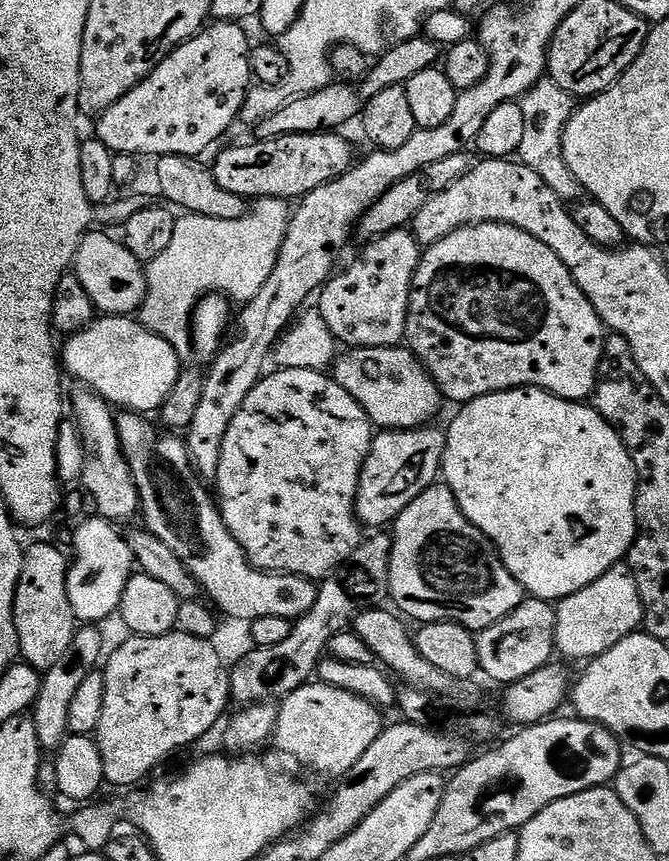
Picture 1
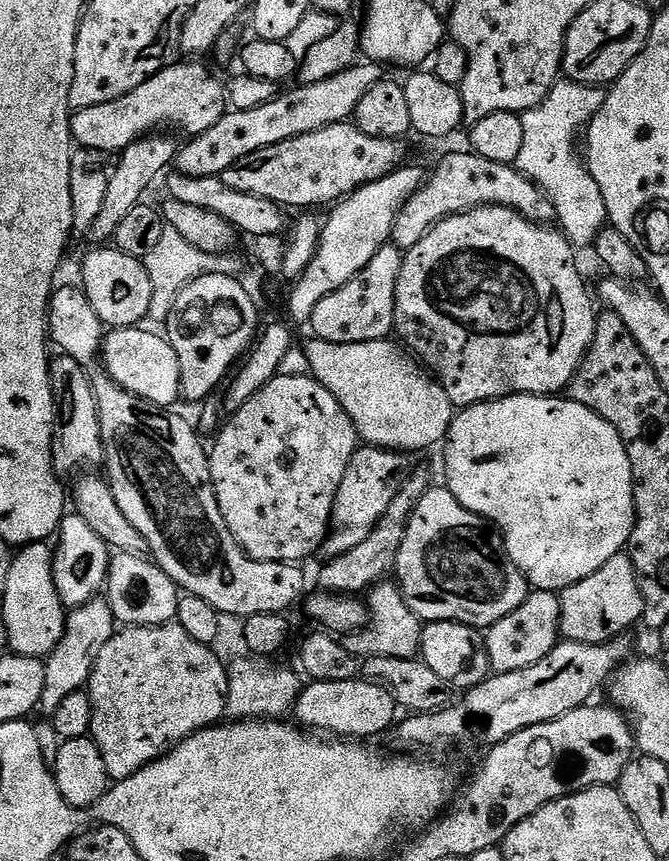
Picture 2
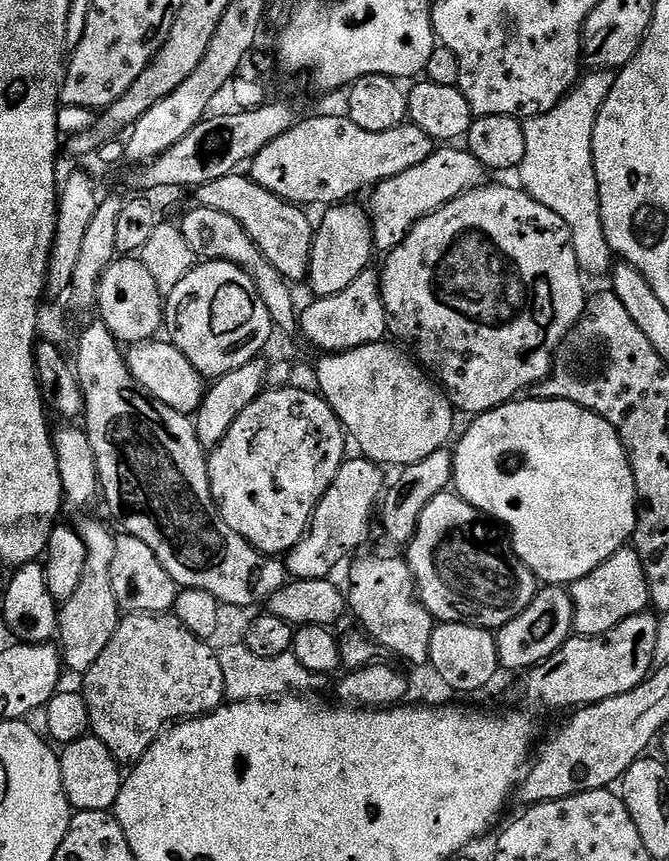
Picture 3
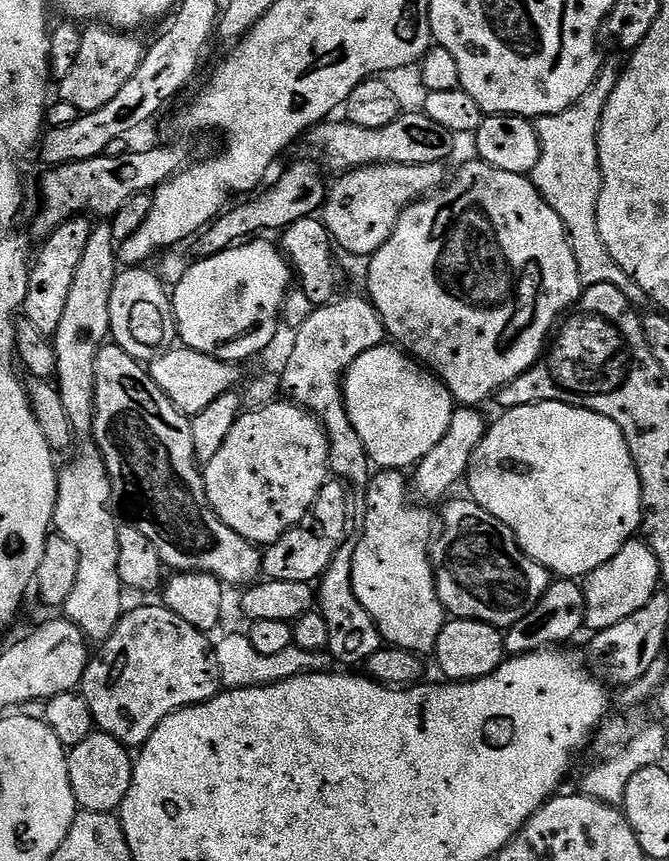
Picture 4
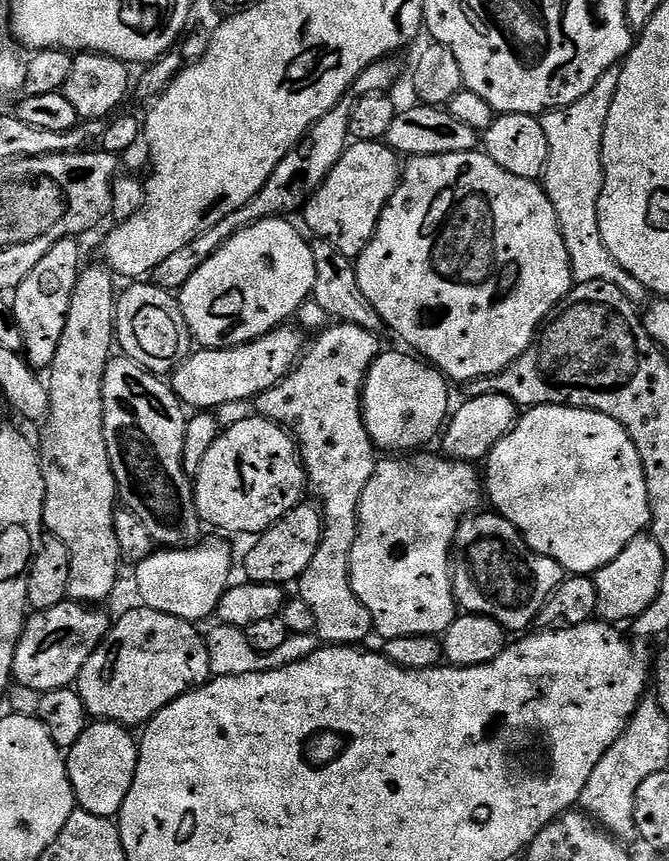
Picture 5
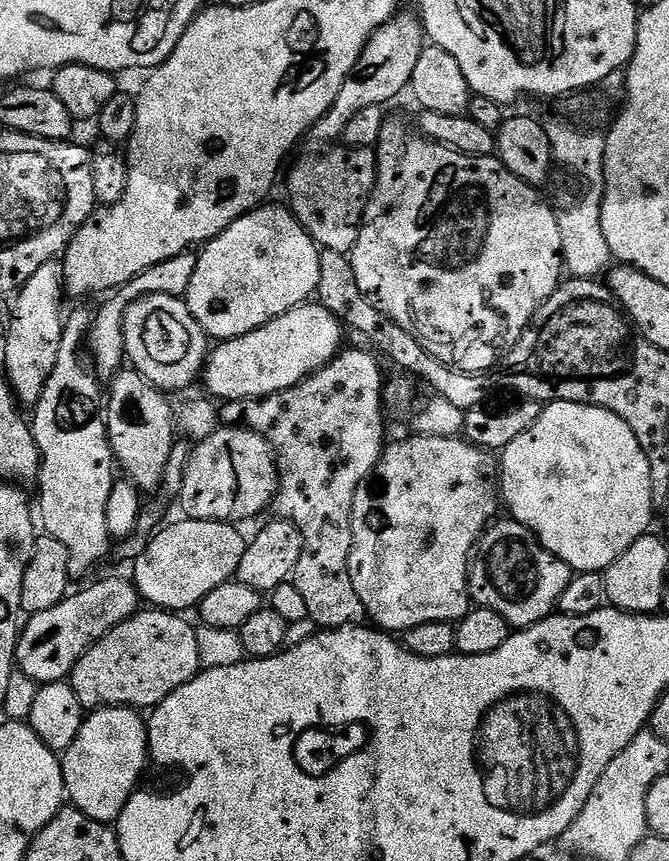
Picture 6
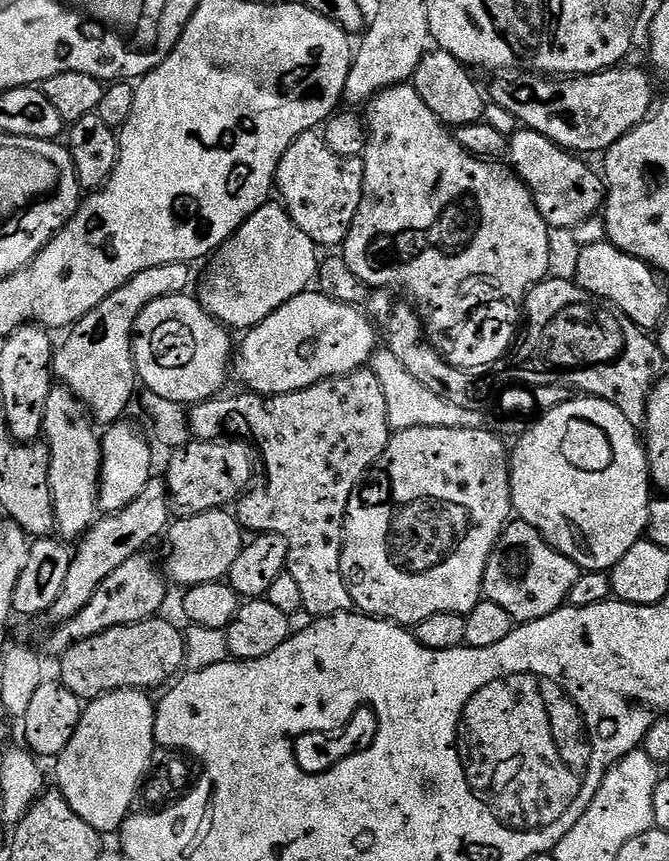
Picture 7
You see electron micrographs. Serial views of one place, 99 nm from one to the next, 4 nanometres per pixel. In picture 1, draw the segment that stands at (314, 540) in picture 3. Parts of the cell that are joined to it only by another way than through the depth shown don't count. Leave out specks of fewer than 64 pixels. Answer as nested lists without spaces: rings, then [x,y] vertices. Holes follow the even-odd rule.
[[[432,427],[380,430],[373,435],[356,491],[356,518],[365,529],[384,530],[395,525],[402,510],[406,510],[418,494],[437,483],[444,462],[446,436],[441,429],[439,432]]]

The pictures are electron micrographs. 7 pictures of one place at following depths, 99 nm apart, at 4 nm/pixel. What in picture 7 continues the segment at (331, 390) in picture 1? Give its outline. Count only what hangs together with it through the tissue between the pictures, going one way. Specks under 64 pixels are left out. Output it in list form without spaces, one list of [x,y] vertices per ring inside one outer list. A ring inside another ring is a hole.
[[[189,442],[169,456],[168,507],[176,518],[227,509],[254,480],[254,456],[243,442]]]

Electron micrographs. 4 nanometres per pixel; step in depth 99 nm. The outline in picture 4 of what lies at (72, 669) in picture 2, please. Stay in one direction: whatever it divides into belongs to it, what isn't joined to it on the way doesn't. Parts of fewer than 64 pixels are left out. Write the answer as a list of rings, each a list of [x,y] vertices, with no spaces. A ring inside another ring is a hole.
[[[92,442],[78,448],[71,453],[72,461],[59,469],[58,494],[52,515],[55,531],[78,550],[78,579],[62,612],[67,620],[78,626],[78,630],[82,630],[85,640],[103,642],[114,634],[126,611],[126,589],[118,574],[118,520],[112,517],[112,483],[102,454]]]

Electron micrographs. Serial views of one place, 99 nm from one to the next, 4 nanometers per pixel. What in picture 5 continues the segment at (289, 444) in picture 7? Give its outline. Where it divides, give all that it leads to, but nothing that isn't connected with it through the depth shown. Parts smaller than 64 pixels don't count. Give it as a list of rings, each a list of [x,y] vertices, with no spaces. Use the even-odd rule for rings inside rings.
[[[336,322],[331,325],[316,341],[307,345],[297,365],[288,375],[283,376],[270,390],[256,397],[255,411],[267,420],[280,424],[287,432],[292,433],[293,440],[304,465],[307,483],[311,485],[310,492],[322,503],[322,519],[324,522],[324,536],[320,540],[318,554],[314,554],[314,562],[306,566],[298,581],[298,599],[306,602],[316,619],[316,635],[328,646],[360,646],[364,639],[373,635],[374,629],[370,610],[358,602],[350,582],[350,558],[354,550],[354,542],[358,534],[358,518],[360,517],[360,503],[362,490],[366,490],[366,482],[374,474],[378,463],[378,449],[373,444],[367,432],[363,416],[363,390],[367,374],[372,363],[382,353],[380,336],[370,330],[362,330],[362,326]]]

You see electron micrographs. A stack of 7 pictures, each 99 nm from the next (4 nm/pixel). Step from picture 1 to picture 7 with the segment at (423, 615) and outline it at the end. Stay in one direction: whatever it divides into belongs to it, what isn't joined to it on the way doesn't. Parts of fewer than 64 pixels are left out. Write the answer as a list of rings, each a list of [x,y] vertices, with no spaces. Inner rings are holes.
[[[512,522],[500,535],[500,541],[486,562],[483,599],[498,602],[498,606],[502,606],[513,621],[528,624],[565,607],[580,573],[581,569],[576,567],[575,562],[551,548],[534,526]]]

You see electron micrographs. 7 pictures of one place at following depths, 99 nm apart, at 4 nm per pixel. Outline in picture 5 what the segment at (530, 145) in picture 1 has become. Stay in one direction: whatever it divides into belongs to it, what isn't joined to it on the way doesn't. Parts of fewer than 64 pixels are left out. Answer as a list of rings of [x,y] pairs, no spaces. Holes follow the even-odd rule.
[[[619,67],[606,70],[587,94],[578,102],[570,102],[565,108],[552,108],[539,117],[542,134],[546,134],[548,160],[544,164],[542,187],[558,214],[558,226],[566,242],[566,254],[570,254],[572,279],[576,284],[586,282],[610,282],[618,286],[622,294],[637,306],[649,303],[650,293],[638,278],[631,276],[606,250],[602,242],[602,230],[598,230],[598,198],[604,185],[602,170],[602,134],[606,130],[606,118],[614,103],[614,90],[618,90]]]

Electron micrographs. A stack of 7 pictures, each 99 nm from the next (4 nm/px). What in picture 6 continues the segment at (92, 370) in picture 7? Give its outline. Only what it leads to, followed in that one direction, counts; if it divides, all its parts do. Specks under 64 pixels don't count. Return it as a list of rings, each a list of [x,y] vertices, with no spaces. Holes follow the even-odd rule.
[[[189,250],[170,258],[166,262],[158,262],[158,266],[150,266],[141,276],[135,276],[128,284],[119,289],[100,308],[100,313],[95,313],[92,329],[88,332],[86,352],[90,357],[91,367],[101,381],[111,381],[117,372],[126,364],[124,351],[124,315],[126,310],[135,300],[141,300],[143,296],[179,296],[187,297],[190,278],[194,278],[194,266],[197,253]]]

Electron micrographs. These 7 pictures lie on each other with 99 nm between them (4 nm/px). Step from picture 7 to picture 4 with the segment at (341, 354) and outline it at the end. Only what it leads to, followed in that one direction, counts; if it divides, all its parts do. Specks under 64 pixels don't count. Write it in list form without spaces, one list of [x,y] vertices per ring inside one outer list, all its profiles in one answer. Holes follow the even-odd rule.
[[[172,346],[151,361],[152,381],[174,402],[178,411],[186,417],[193,418],[216,398],[233,391],[240,380],[240,372],[231,360],[219,360],[210,354],[190,350],[183,346]]]

